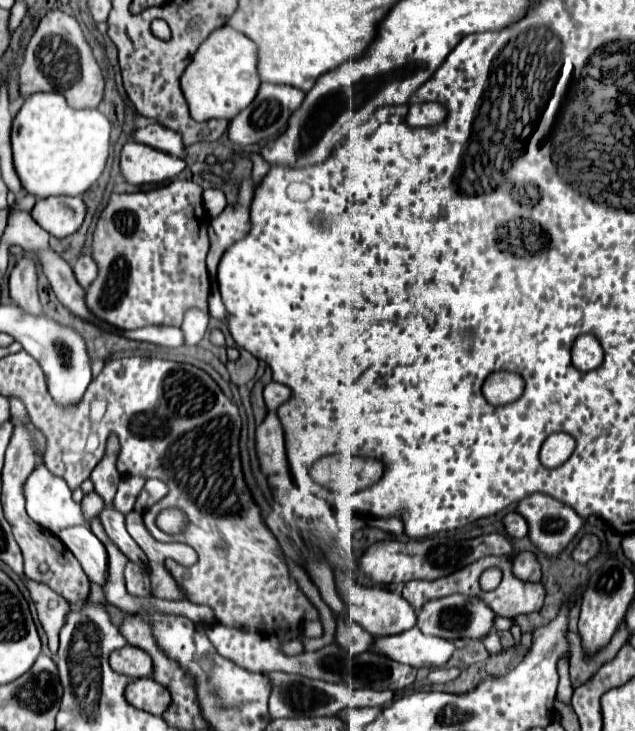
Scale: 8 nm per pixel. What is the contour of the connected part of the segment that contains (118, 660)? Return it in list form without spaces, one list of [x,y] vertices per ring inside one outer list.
[[[126,644],[124,648],[118,648],[116,652],[112,652],[110,656],[110,664],[114,672],[120,672],[128,678],[142,678],[142,676],[150,676],[152,672],[152,660],[150,656],[136,648]]]

